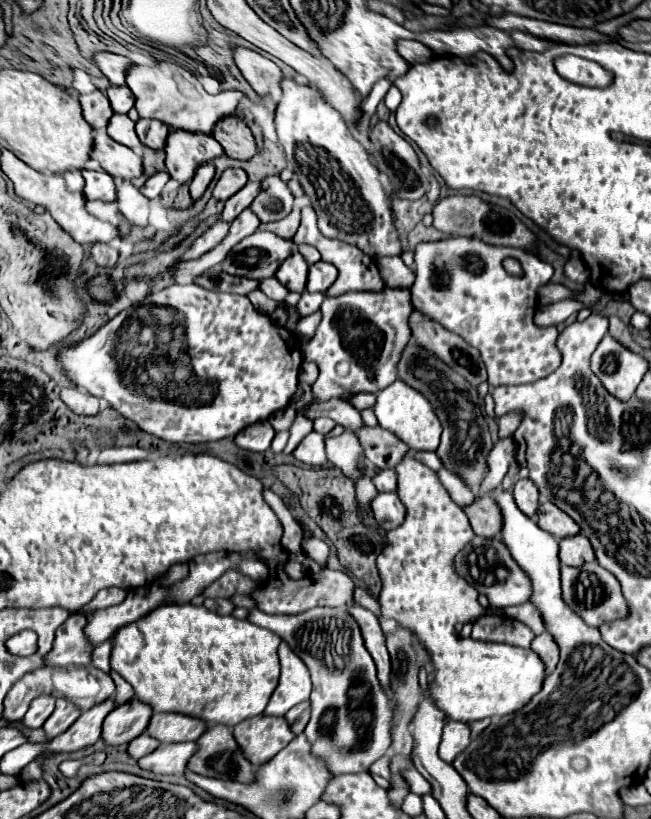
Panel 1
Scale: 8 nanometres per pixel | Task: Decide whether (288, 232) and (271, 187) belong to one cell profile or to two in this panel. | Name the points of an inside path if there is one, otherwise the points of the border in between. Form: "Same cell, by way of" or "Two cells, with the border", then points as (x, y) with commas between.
Two cells, with the border (261, 223), (276, 222), (276, 220), (282, 220), (282, 218), (286, 218), (286, 216), (290, 214), (294, 207)

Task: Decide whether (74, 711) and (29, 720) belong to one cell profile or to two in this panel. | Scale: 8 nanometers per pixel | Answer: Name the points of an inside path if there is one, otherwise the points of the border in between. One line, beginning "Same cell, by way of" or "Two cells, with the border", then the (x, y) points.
Two cells, with the border (42, 727), (44, 725), (44, 722), (46, 722), (46, 720), (54, 713), (55, 703), (57, 699)

